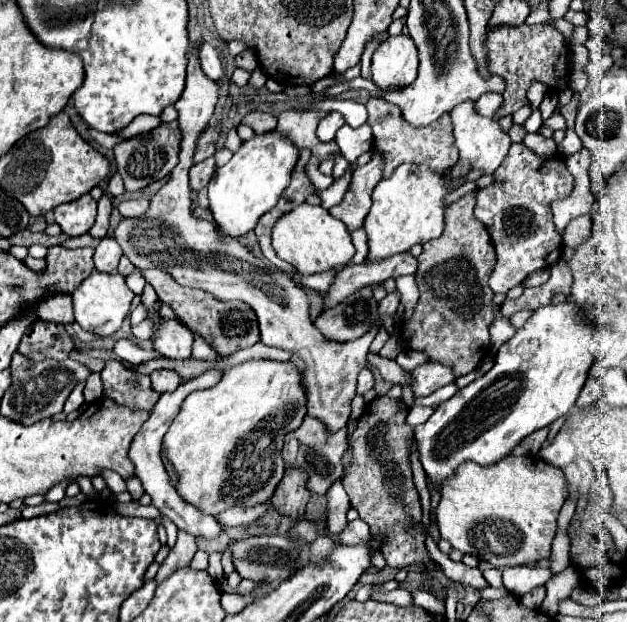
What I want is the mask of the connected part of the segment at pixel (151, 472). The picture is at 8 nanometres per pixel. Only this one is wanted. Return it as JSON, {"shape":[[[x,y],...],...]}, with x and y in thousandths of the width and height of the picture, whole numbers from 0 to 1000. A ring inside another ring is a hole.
{"shape":[[[335,592],[329,595],[325,601],[313,605],[298,614],[290,616],[279,629],[265,633],[265,637],[255,637],[255,643],[249,646],[239,672],[230,678],[230,685],[223,688],[223,695],[214,701],[211,707],[211,717],[207,717],[207,740],[217,752],[217,765],[226,772],[226,781],[233,788],[233,794],[239,794],[242,801],[242,810],[262,826],[268,830],[287,852],[306,859],[306,862],[322,862],[322,865],[348,865],[354,849],[351,842],[341,836],[341,830],[332,830],[332,826],[322,826],[319,820],[313,820],[309,814],[303,814],[300,807],[293,807],[290,801],[284,801],[284,791],[281,785],[274,781],[271,775],[271,765],[258,746],[258,736],[255,736],[255,714],[258,714],[258,701],[265,698],[268,685],[274,682],[274,675],[281,672],[281,666],[287,662],[287,653],[293,646],[293,640],[300,633],[309,630],[309,627],[325,627],[325,624],[335,624],[335,621],[344,621],[344,614],[354,608],[354,595],[351,592]]]}

